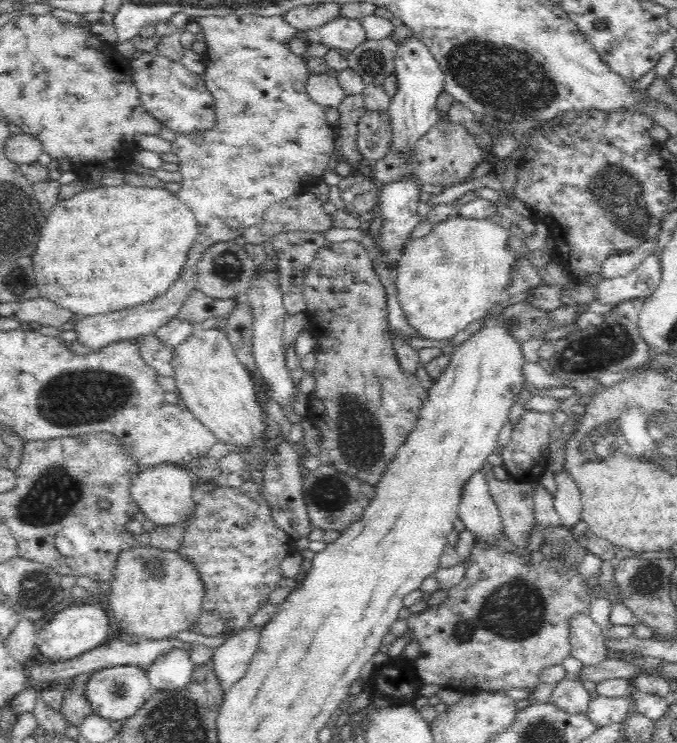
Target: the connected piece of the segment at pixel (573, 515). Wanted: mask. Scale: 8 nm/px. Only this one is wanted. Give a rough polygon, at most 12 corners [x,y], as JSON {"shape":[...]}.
{"shape":[[566,469],[553,475],[555,510],[564,526],[582,520],[580,489]]}

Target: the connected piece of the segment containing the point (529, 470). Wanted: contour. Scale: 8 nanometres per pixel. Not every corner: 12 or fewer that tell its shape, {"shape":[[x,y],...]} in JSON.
{"shape":[[525,410],[500,453],[516,481],[548,468],[552,412]]}

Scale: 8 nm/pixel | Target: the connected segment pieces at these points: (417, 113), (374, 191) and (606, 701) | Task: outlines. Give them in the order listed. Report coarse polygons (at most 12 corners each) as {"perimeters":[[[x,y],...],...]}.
{"perimeters":[[[420,38],[395,55],[390,150],[411,153],[440,114],[445,72]],[[356,172],[339,183],[349,211],[373,212],[379,184]],[[598,695],[586,714],[594,724],[624,723],[633,712],[629,696]]]}

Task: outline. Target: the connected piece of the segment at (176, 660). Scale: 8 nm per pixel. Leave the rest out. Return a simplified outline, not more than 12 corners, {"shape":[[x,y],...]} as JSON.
{"shape":[[172,648],[146,669],[154,691],[184,688],[195,665]]}

